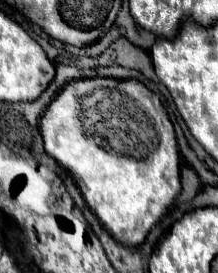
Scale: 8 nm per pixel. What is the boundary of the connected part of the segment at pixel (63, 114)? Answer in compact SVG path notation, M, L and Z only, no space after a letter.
M95 77L65 85L65 89L49 103L41 115L41 135L45 151L73 175L89 209L123 245L141 245L149 229L165 215L181 191L179 149L173 123L169 121L169 115L165 113L159 97L139 81Z

